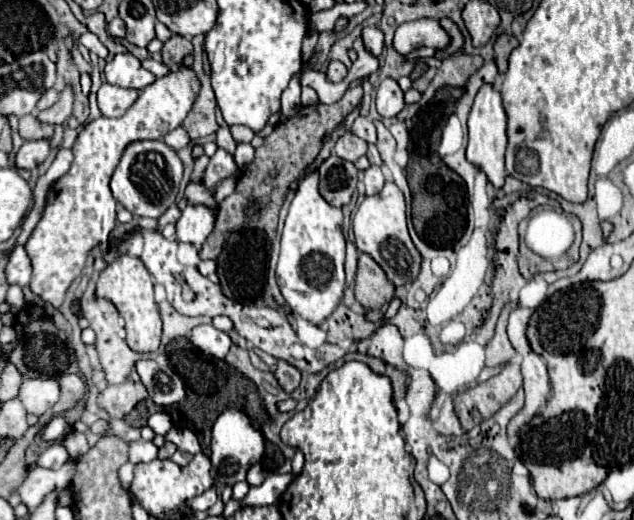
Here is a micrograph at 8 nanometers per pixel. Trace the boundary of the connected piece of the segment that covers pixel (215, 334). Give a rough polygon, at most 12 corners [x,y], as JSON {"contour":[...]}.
{"contour":[[213,324],[191,330],[191,344],[207,356],[225,358],[227,332]]}

